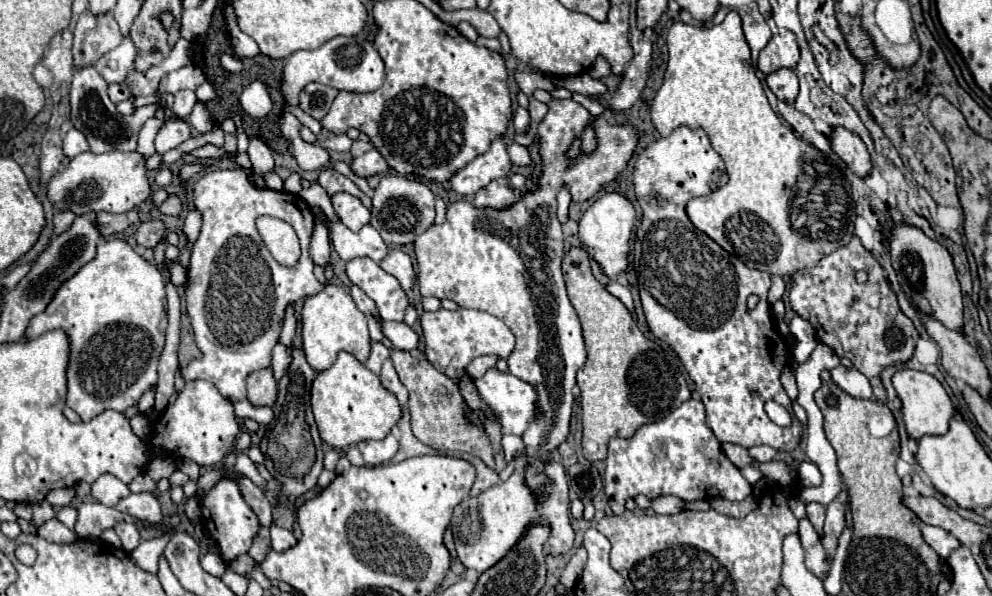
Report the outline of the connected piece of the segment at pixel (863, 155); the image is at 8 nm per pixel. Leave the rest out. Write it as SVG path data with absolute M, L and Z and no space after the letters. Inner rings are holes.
M832 127L832 135L830 139L830 147L832 151L860 177L868 175L872 169L870 163L870 155L868 149L864 145L864 141L858 135L852 135L852 131L848 131L846 127Z

